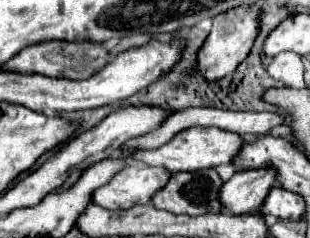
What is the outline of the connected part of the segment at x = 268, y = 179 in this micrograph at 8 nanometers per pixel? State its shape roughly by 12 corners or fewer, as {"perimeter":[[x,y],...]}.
{"perimeter":[[240,170],[220,192],[234,214],[262,206],[276,170]]}

